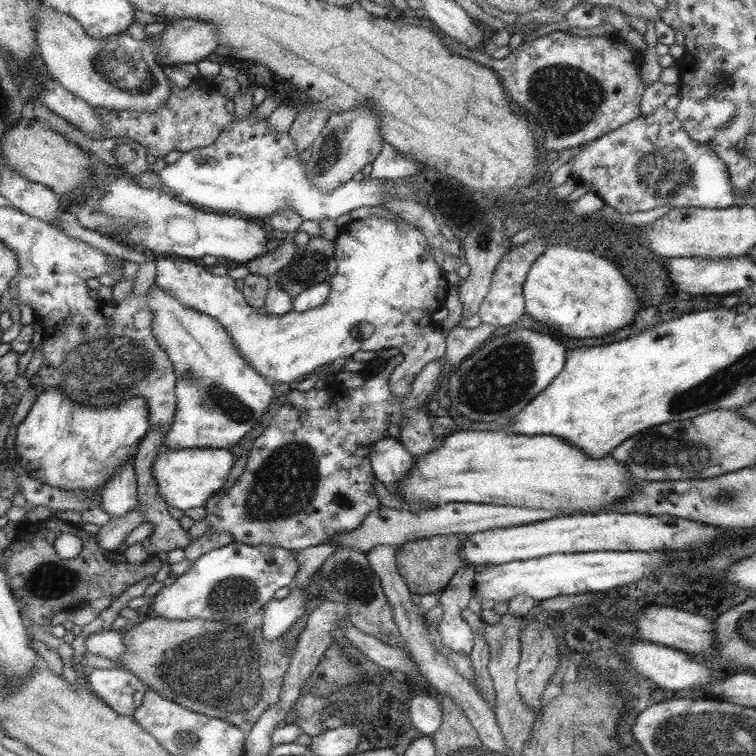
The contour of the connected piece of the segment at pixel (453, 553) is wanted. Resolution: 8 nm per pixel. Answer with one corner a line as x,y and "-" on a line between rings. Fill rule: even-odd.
450,534
427,536
416,541
407,541
405,546
395,546
395,564
397,572
402,576
408,590
414,597
423,594
436,594
443,590
450,580
453,579
455,571
461,567
467,567
467,560
459,558
459,547
467,539
466,534

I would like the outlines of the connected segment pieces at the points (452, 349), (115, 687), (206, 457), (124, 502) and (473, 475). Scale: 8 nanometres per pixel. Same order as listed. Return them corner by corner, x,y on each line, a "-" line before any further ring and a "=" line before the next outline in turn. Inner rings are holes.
481,323
471,330
459,325
452,327
447,334
447,357
443,359
458,369
460,363
487,342
495,330
495,326
=
117,667
106,669
92,669
84,678
87,686
95,692
95,696
110,705
116,713
123,716
132,716
133,711
141,704
143,693
148,688
134,675
125,669
117,669
=
160,444
153,465
151,474
155,478
155,484
159,488
159,496
166,504
187,510
204,506
206,500
225,487
227,479
230,478
229,468
233,468
233,454
228,450
213,450
213,448
185,448
169,449
=
123,462
110,479
103,484
100,508
109,514
110,518
120,518
138,504
137,477
134,472
134,462
=
460,429
444,438
438,448
413,458
411,469
397,483
396,498
404,502
404,507
419,502
431,502
436,506
462,502
547,510
563,506
565,510
575,508
578,512
615,502
633,491
635,482
629,482
625,468
615,460
591,460
583,450
558,437

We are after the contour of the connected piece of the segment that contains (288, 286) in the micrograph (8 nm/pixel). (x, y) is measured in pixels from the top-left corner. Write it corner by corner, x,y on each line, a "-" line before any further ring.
311,236
305,247
297,250
294,258
278,270
279,289
293,299
309,285
323,283
334,250
334,241

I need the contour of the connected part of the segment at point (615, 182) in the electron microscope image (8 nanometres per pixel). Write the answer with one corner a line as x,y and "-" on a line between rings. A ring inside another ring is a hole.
664,104
653,113
640,115
639,118
586,143
569,161
572,179
578,181
579,185
591,184
590,190
601,198
603,204
620,213
645,212
657,206
720,209
733,207
738,200
726,164
713,150
687,136
677,113

